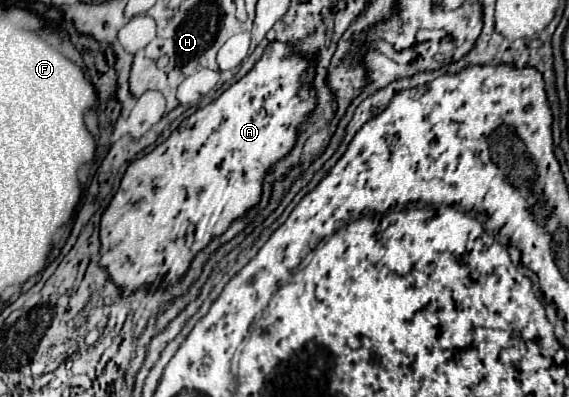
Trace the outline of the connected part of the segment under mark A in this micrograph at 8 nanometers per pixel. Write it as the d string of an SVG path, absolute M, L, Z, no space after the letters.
M273 42L253 70L227 88L215 102L197 110L151 154L129 164L117 194L101 218L101 266L111 274L111 280L125 296L145 284L161 278L177 280L187 268L195 252L209 244L213 236L223 234L229 224L243 216L261 200L261 180L269 166L287 156L297 140L297 128L305 122L315 106L313 100L301 100L301 74L313 64L295 54L289 44Z

